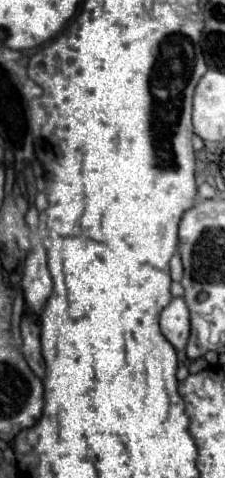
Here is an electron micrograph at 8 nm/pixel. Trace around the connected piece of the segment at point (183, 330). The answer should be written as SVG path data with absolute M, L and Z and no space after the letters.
M181 297L161 311L161 333L175 349L185 349L189 339L189 309Z

